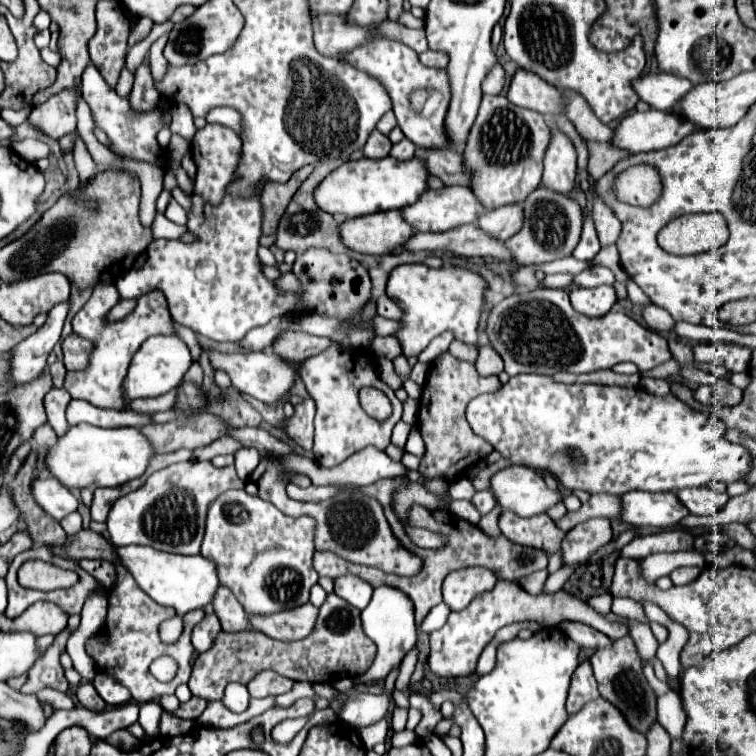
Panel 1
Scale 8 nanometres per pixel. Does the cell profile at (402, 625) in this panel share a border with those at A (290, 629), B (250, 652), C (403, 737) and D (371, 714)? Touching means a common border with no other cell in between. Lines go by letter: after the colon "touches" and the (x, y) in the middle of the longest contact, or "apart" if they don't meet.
A: apart
B: touches (372, 641)
C: apart
D: touches (390, 672)

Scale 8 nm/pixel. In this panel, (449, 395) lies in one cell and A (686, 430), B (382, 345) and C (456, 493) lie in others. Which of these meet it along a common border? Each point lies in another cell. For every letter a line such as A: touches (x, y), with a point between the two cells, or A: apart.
A: touches (470, 424)
B: apart
C: touches (457, 479)

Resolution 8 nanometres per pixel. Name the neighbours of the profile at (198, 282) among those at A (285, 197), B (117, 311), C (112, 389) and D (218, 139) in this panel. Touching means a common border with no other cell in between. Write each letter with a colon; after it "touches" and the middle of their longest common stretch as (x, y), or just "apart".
A: touches (263, 208)
B: touches (128, 298)
C: touches (164, 297)
D: touches (209, 201)

